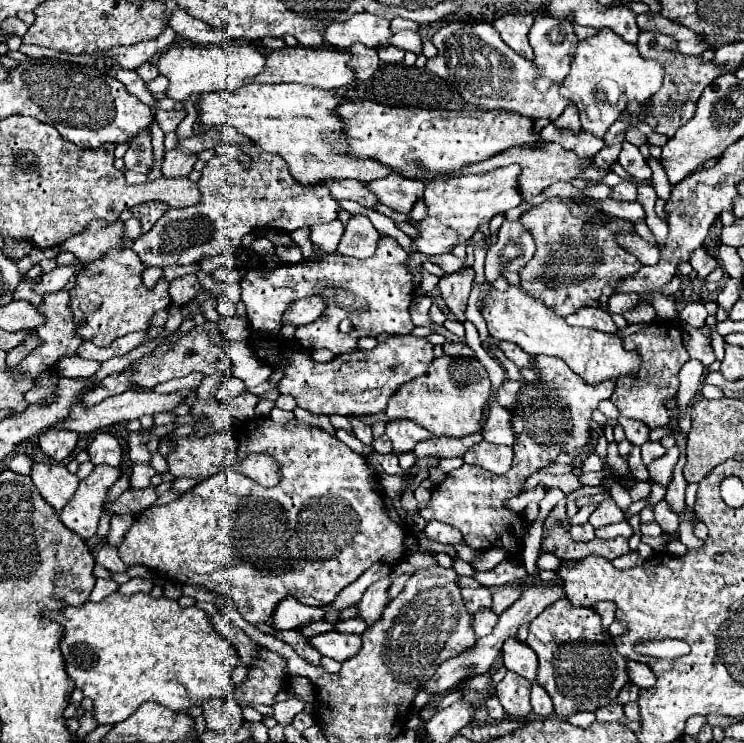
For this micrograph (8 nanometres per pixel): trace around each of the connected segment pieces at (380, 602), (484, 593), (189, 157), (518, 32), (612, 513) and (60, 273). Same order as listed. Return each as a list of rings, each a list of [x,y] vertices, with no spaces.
[[[380,579],[378,583],[370,585],[364,593],[364,597],[360,599],[358,603],[358,609],[360,609],[360,617],[366,619],[368,625],[372,625],[374,621],[378,621],[380,613],[384,611],[384,607],[388,605],[390,597],[388,597],[388,589],[390,589],[390,579]]]
[[[488,587],[480,589],[462,589],[462,601],[466,605],[466,611],[474,615],[480,609],[490,609],[492,605],[492,593]]]
[[[176,149],[166,151],[164,163],[162,163],[162,175],[164,177],[188,177],[196,161],[198,157],[194,153],[176,153]]]
[[[502,15],[492,25],[510,49],[514,49],[524,59],[532,61],[534,53],[528,43],[528,31],[530,31],[532,23],[534,23],[532,15]]]
[[[604,501],[604,503],[600,503],[600,507],[590,515],[590,523],[594,525],[594,529],[598,529],[598,527],[604,527],[604,525],[612,525],[612,523],[622,521],[620,515],[622,515],[622,513],[620,513],[620,509],[616,507],[614,501]]]
[[[76,261],[76,263],[70,263],[70,265],[60,265],[60,267],[56,267],[56,269],[50,271],[50,273],[44,273],[44,275],[40,277],[40,283],[34,287],[34,291],[40,293],[40,295],[60,291],[60,289],[70,281],[70,277],[74,275],[74,271],[76,271],[78,265],[80,265],[80,263]]]

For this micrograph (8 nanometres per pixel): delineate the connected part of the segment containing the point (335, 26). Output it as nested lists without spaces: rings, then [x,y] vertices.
[[[356,13],[344,23],[332,23],[324,29],[324,41],[336,49],[348,49],[354,43],[364,43],[366,47],[380,47],[390,39],[392,31],[388,19],[372,13]]]

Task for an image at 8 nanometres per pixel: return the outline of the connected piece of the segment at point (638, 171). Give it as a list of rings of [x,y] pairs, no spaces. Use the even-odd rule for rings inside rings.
[[[624,141],[622,143],[622,153],[618,157],[618,163],[636,179],[650,179],[652,171],[644,159],[644,155],[638,151],[636,145]]]

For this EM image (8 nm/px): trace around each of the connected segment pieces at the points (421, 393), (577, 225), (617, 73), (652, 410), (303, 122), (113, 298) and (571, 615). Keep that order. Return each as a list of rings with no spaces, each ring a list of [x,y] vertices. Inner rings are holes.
[[[442,355],[430,363],[426,375],[400,385],[400,389],[396,389],[396,393],[388,401],[388,407],[382,413],[360,415],[360,421],[372,427],[378,421],[386,425],[394,419],[396,421],[410,419],[428,429],[434,437],[460,439],[480,431],[482,413],[488,399],[490,399],[490,379],[478,359]]]
[[[560,197],[546,199],[542,205],[526,211],[520,217],[520,221],[524,221],[524,225],[528,225],[528,229],[532,229],[532,235],[534,235],[534,241],[536,241],[534,257],[526,263],[524,269],[520,269],[520,285],[526,293],[532,293],[532,297],[544,301],[544,305],[548,305],[560,317],[568,317],[568,315],[576,313],[578,309],[584,307],[584,303],[588,299],[598,301],[602,287],[606,287],[606,285],[616,287],[616,283],[620,279],[636,273],[636,269],[642,267],[642,263],[634,255],[626,253],[616,243],[618,233],[634,233],[634,225],[630,221],[612,219],[610,223],[600,223],[600,221],[590,223],[590,221],[574,219],[570,215],[566,203]]]
[[[602,29],[598,35],[578,43],[572,59],[572,71],[568,79],[564,79],[560,95],[578,107],[584,131],[590,131],[596,137],[604,137],[608,127],[624,111],[626,103],[632,99],[642,103],[648,101],[662,87],[662,77],[664,73],[658,61],[642,59],[636,45],[626,43],[608,29]]]
[[[656,321],[650,323],[648,327],[640,329],[634,335],[628,335],[622,339],[624,349],[632,349],[642,357],[640,369],[630,375],[630,377],[620,377],[616,381],[616,393],[612,395],[612,403],[620,409],[624,417],[640,419],[644,421],[650,429],[664,427],[668,425],[668,413],[666,413],[666,401],[672,399],[678,391],[678,371],[680,367],[690,359],[682,331],[676,323],[670,321]]]
[[[250,83],[240,87],[236,93],[202,93],[198,111],[200,123],[204,127],[230,125],[238,133],[254,141],[258,147],[280,153],[286,159],[292,177],[300,185],[316,185],[324,179],[374,181],[394,173],[392,167],[386,167],[376,159],[358,159],[350,155],[344,135],[344,123],[336,115],[336,107],[342,103],[342,97],[336,97],[334,91],[324,91],[312,85]],[[324,139],[330,139],[332,145],[324,145]]]
[[[110,249],[110,253],[98,261],[92,261],[84,265],[76,273],[76,285],[70,291],[70,311],[74,315],[76,331],[84,337],[84,341],[90,341],[98,347],[108,347],[114,339],[124,337],[134,331],[146,331],[150,327],[150,319],[156,311],[170,307],[170,295],[168,295],[168,281],[162,277],[154,289],[144,287],[142,283],[142,263],[140,257],[132,249]]]
[[[566,597],[548,605],[530,623],[526,645],[538,655],[536,681],[554,701],[554,713],[568,719],[576,711],[596,711],[608,705],[630,681],[626,659],[616,653],[612,639],[602,635],[602,619],[586,607],[574,607]]]

